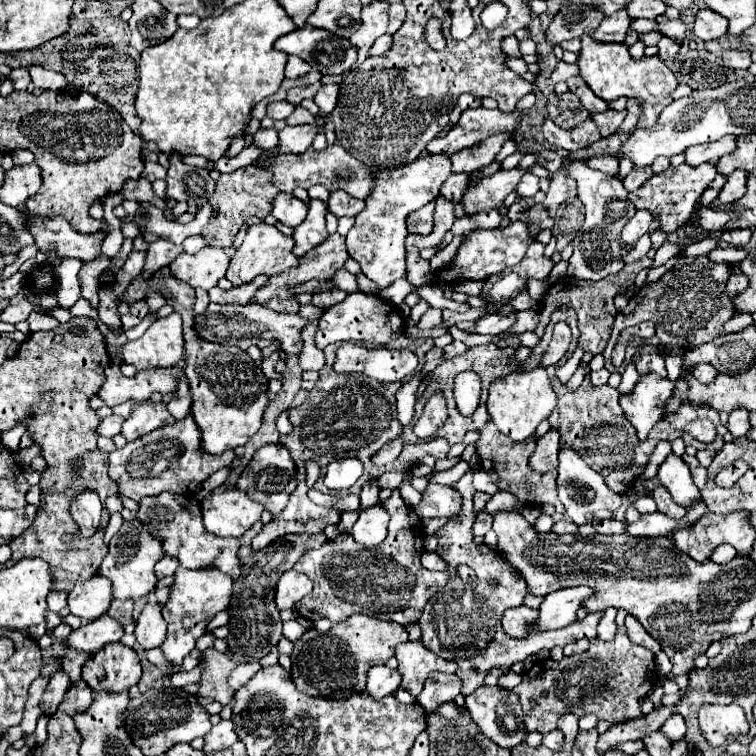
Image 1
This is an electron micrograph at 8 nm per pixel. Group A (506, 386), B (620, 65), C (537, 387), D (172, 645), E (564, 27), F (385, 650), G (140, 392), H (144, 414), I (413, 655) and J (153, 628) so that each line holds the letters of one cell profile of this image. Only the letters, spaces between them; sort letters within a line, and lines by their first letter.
A C
B
D
E
F
G
H
I
J

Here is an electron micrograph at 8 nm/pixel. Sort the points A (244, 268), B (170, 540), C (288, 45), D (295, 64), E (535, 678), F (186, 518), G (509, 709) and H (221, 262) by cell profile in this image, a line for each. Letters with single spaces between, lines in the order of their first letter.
A
B F
C
D
E
G
H

